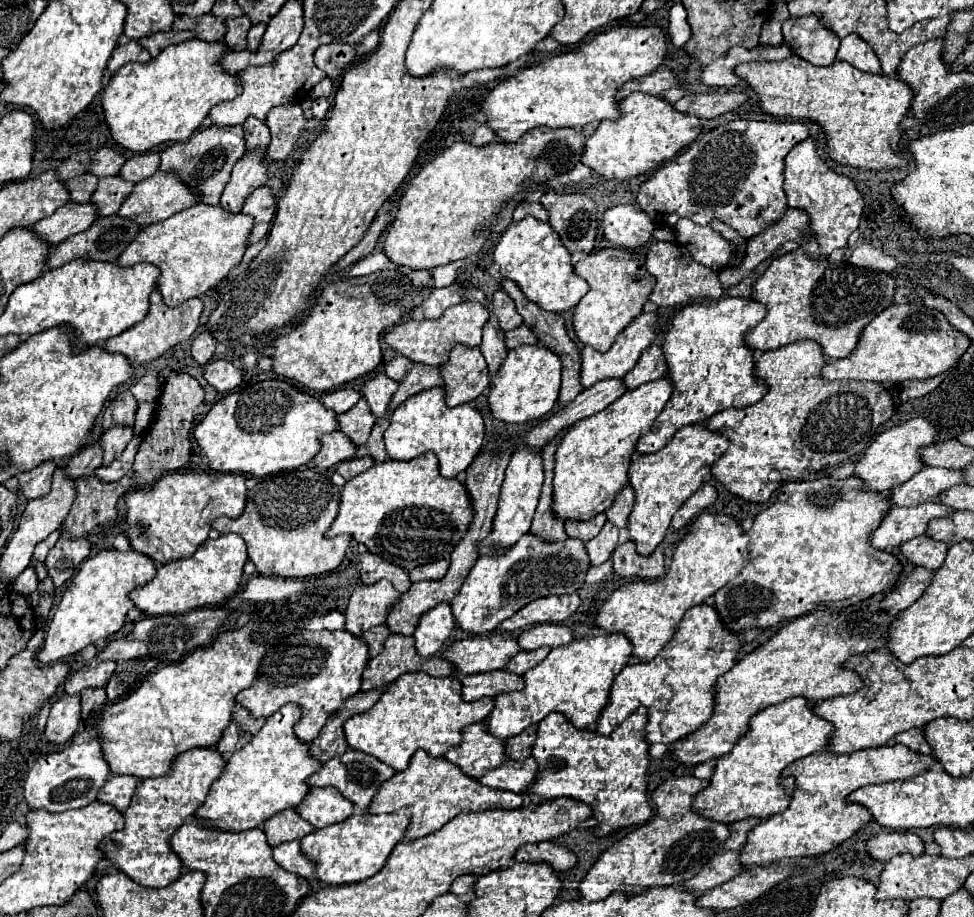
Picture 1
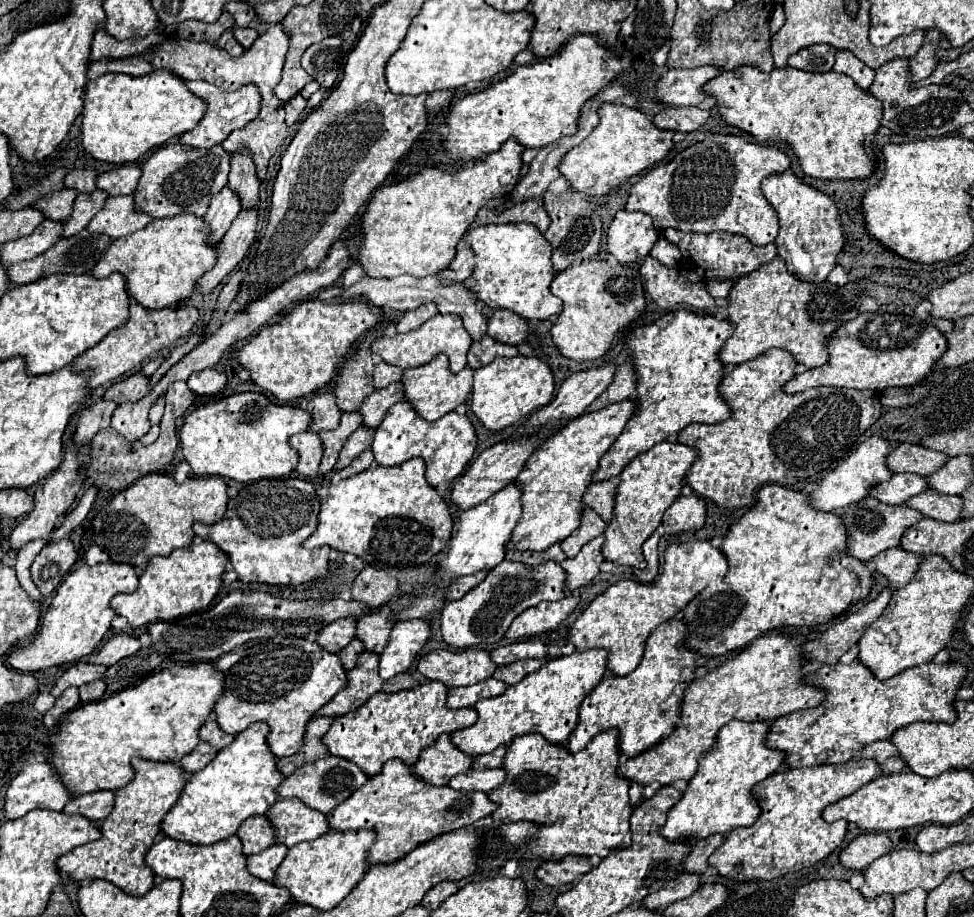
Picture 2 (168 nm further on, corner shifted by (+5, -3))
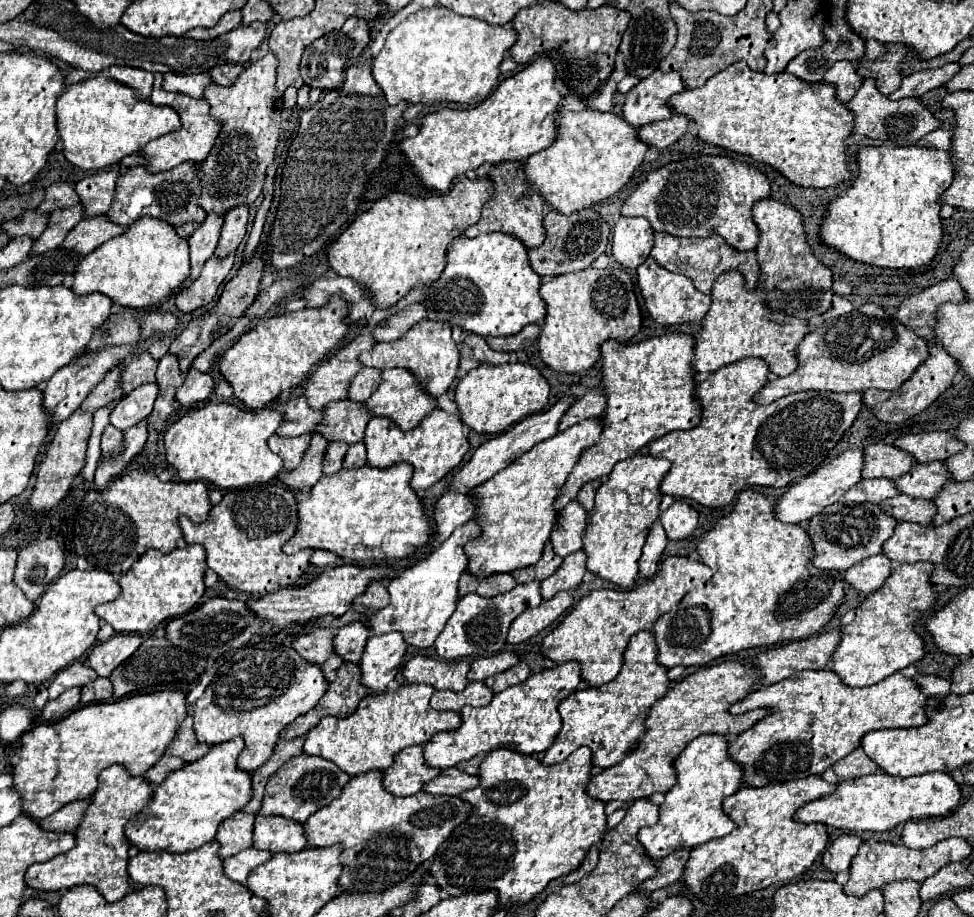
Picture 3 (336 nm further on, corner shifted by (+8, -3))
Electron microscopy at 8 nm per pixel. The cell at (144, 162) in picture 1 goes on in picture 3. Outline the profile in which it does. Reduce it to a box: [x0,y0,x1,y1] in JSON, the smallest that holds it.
[76,169,120,217]

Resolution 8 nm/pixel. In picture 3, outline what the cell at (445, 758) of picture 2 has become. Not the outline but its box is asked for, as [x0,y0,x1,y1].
[384,745,440,797]

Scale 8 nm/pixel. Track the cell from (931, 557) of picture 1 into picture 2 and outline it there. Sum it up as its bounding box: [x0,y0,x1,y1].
[873,547,921,587]

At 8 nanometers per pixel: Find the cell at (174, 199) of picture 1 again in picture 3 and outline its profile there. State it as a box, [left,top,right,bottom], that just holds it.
[62,215,126,255]

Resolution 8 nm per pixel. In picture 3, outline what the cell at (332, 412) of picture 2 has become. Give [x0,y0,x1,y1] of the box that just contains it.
[278,397,324,437]

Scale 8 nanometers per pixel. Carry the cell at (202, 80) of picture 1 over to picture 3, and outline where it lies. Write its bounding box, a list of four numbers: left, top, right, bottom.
[56,75,182,169]

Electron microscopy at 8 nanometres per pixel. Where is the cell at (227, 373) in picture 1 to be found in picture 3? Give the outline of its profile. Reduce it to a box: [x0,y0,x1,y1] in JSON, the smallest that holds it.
[178,369,214,407]

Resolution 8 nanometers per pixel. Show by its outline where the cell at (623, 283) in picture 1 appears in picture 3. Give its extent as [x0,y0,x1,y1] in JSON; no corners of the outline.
[538,267,642,373]

